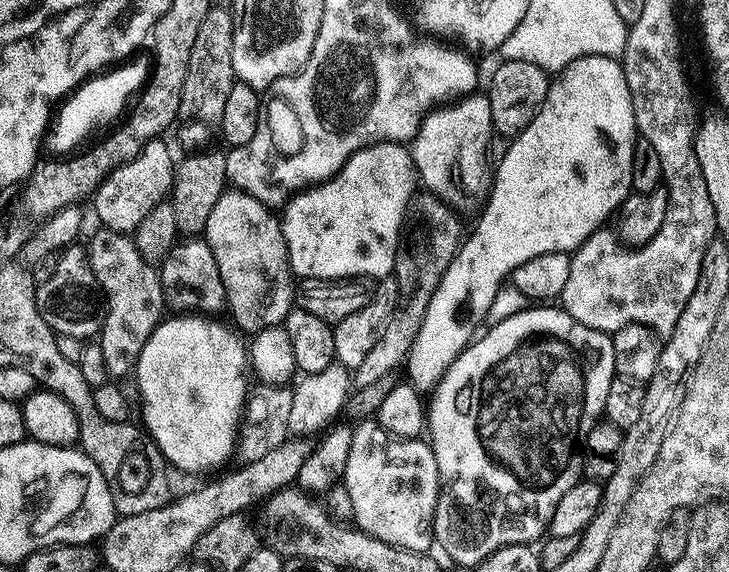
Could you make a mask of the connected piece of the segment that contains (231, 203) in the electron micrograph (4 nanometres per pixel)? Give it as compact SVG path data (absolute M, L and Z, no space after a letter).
M229 187L214 202L202 233L222 278L226 308L232 311L231 323L244 334L281 327L294 307L294 277L288 267L288 251L284 235L280 233L280 220L268 212L271 212L269 205L258 202L238 188Z

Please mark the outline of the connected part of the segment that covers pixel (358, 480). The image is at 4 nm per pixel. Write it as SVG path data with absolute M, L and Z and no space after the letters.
M376 422L357 423L352 433L350 458L346 462L342 483L350 494L352 520L360 531L369 532L390 547L406 552L424 554L429 551L428 547L433 547L432 523L436 513L436 499L440 493L440 475L431 443L420 438L402 440L390 436Z

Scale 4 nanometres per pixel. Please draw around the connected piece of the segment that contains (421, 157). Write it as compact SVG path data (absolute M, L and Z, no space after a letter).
M487 95L465 96L432 109L410 141L410 155L419 183L425 184L433 197L447 200L457 210L479 205L490 191L488 139L491 136L494 129Z

